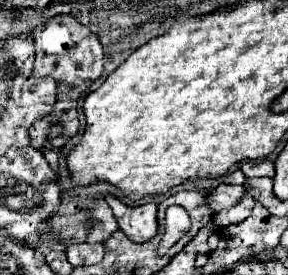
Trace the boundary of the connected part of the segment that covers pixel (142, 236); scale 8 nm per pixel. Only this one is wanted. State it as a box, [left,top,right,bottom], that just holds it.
[107,195,157,243]

